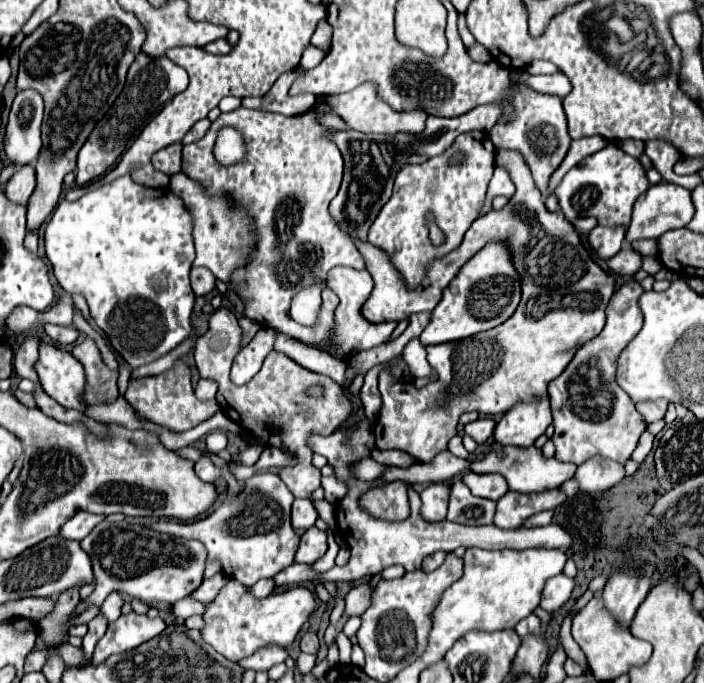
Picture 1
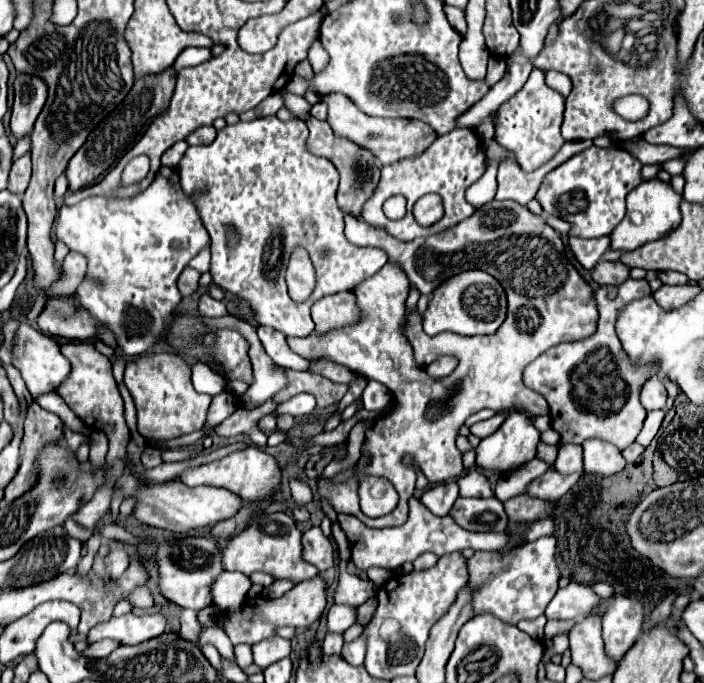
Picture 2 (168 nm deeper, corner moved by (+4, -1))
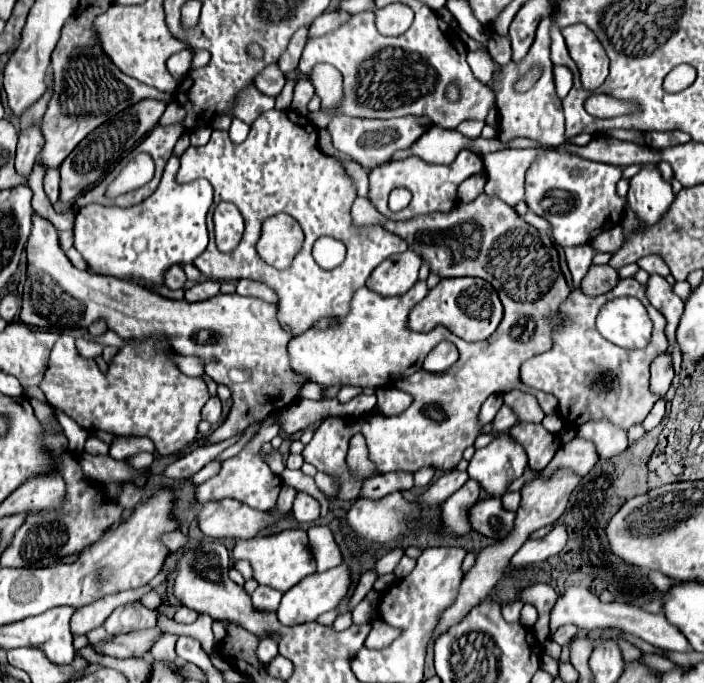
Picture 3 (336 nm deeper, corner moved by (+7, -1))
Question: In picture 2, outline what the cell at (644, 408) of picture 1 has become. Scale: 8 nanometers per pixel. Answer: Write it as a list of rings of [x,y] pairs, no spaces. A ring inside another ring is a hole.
[[[658,378],[646,380],[642,390],[640,390],[640,402],[646,408],[646,412],[662,410],[666,406],[666,388],[664,388],[664,384]]]

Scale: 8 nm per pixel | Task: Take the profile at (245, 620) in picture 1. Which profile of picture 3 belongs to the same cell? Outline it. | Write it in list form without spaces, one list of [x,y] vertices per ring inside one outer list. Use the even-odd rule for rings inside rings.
[[[341,564],[337,568],[331,568],[327,572],[315,572],[311,576],[305,576],[299,584],[295,584],[291,590],[287,590],[281,598],[281,604],[277,608],[277,618],[285,626],[295,626],[295,624],[305,624],[305,622],[315,622],[317,616],[335,610],[341,600],[347,596],[351,586],[351,572],[347,564]]]

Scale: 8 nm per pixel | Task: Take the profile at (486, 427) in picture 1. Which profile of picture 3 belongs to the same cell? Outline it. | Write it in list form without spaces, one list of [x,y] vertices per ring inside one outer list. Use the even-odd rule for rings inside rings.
[[[503,404],[501,410],[497,412],[495,420],[493,420],[493,430],[505,432],[505,430],[509,430],[509,428],[515,426],[515,424],[517,424],[517,414],[515,414],[507,404]]]

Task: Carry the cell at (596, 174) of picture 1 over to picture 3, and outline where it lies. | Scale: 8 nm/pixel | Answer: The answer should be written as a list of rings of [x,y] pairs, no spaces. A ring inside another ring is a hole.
[[[559,152],[541,154],[541,158],[529,166],[529,174],[525,174],[525,202],[537,216],[547,218],[555,244],[561,248],[581,246],[591,242],[599,232],[619,224],[625,200],[617,196],[615,186],[621,176],[623,170],[619,166],[591,162]]]

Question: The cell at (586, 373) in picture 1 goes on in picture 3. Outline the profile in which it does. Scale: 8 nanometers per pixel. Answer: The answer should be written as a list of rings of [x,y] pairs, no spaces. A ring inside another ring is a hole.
[[[625,278],[619,280],[613,290],[601,296],[585,296],[581,290],[573,290],[559,308],[559,314],[565,318],[565,324],[553,330],[551,350],[527,360],[521,366],[521,380],[535,390],[549,392],[559,398],[559,414],[567,428],[577,428],[593,418],[609,418],[623,430],[643,422],[657,402],[657,394],[649,390],[649,364],[669,346],[665,336],[665,318],[661,318],[661,312],[657,312],[645,298],[645,286],[635,278]],[[617,296],[643,298],[643,306],[653,322],[653,336],[647,348],[625,350],[607,342],[597,332],[595,316],[599,314],[599,308]]]

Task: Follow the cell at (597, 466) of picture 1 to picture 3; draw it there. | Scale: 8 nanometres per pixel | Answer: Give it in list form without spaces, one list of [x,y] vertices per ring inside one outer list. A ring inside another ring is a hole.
[[[607,418],[585,422],[577,428],[577,436],[591,440],[597,446],[599,458],[611,458],[627,448],[627,432],[619,426],[613,426]]]

